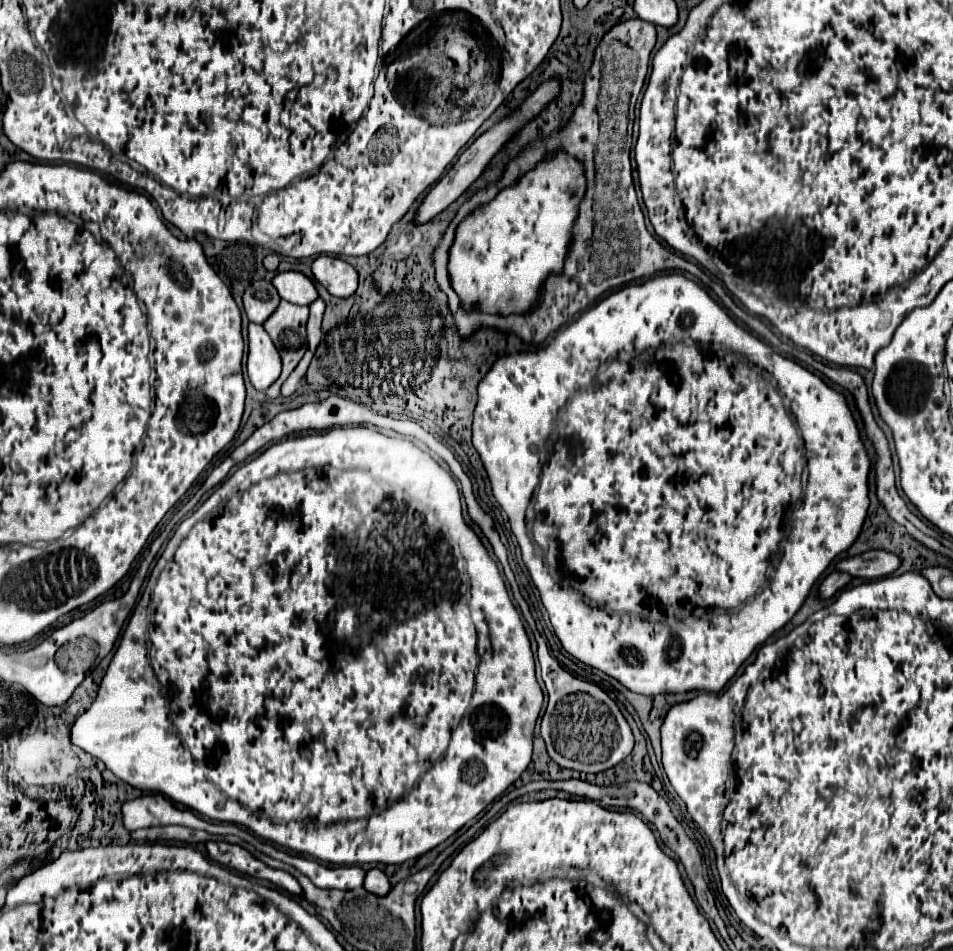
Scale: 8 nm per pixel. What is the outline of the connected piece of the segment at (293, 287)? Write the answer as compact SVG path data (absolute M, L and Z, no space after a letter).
M298 271L278 273L272 279L272 285L276 287L278 295L284 301L294 303L294 305L310 305L318 297L318 291L316 291L314 283L306 275L298 273Z

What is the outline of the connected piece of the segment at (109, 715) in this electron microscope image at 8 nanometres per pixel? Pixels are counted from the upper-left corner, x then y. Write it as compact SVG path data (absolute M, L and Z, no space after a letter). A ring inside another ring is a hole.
M370 409L370 413L374 417L370 423L312 429L316 433L274 443L252 461L242 463L232 477L177 526L122 633L118 649L102 677L96 701L72 727L72 743L100 759L124 783L140 791L158 791L210 819L236 823L275 845L336 865L398 865L424 855L472 821L528 767L534 725L544 700L534 675L528 633L510 601L498 565L488 555L476 531L462 517L462 499L454 481L458 477L424 441L412 437L410 425L420 425L420 429L434 435L438 441L443 437L444 445L450 439L448 433L428 419L402 419L395 413L382 414L374 409ZM378 539L384 539L384 543L380 543L382 567L378 567ZM340 589L354 589L354 607L346 603L344 591ZM476 609L482 613L488 627L490 651L486 655L478 647L480 639L474 623ZM426 761L432 763L430 769Z

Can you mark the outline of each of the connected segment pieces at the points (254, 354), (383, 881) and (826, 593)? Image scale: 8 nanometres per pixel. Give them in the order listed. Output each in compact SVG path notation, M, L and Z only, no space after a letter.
M248 325L248 377L258 391L266 391L280 375L280 355L262 325Z
M370 869L364 877L364 889L376 895L386 895L386 891L390 891L388 877L380 869Z
M830 573L818 587L818 597L820 599L830 599L838 589L842 589L852 577L846 573Z

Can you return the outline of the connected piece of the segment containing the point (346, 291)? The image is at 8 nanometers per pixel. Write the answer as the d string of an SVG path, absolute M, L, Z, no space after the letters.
M320 255L312 263L314 279L334 297L350 297L358 287L358 273L352 265L338 257Z

